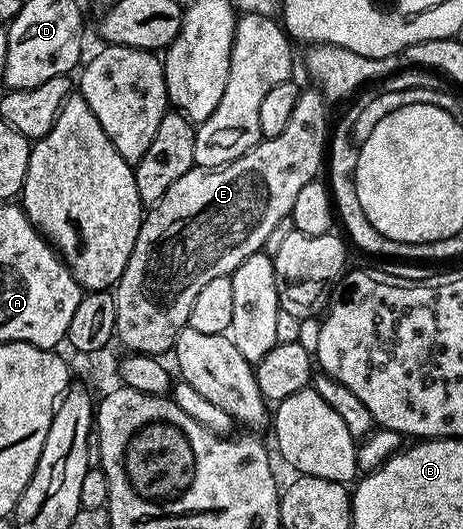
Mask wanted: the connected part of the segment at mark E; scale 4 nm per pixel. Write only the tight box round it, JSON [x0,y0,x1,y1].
[114,91,330,355]

